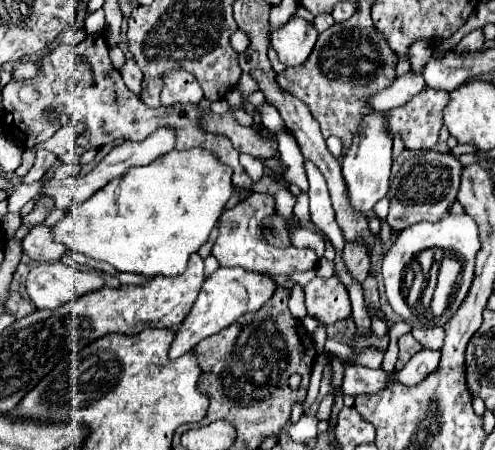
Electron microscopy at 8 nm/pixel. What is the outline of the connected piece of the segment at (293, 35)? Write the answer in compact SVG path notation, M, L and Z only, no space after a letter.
M291 17L291 21L283 25L283 29L277 29L271 35L271 47L277 51L281 63L285 63L287 67L297 67L307 61L317 35L319 33L313 23L301 17Z

